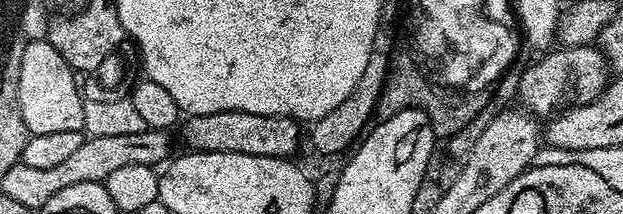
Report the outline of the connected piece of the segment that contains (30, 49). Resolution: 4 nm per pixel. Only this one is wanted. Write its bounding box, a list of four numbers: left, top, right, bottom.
[16,38,85,135]

